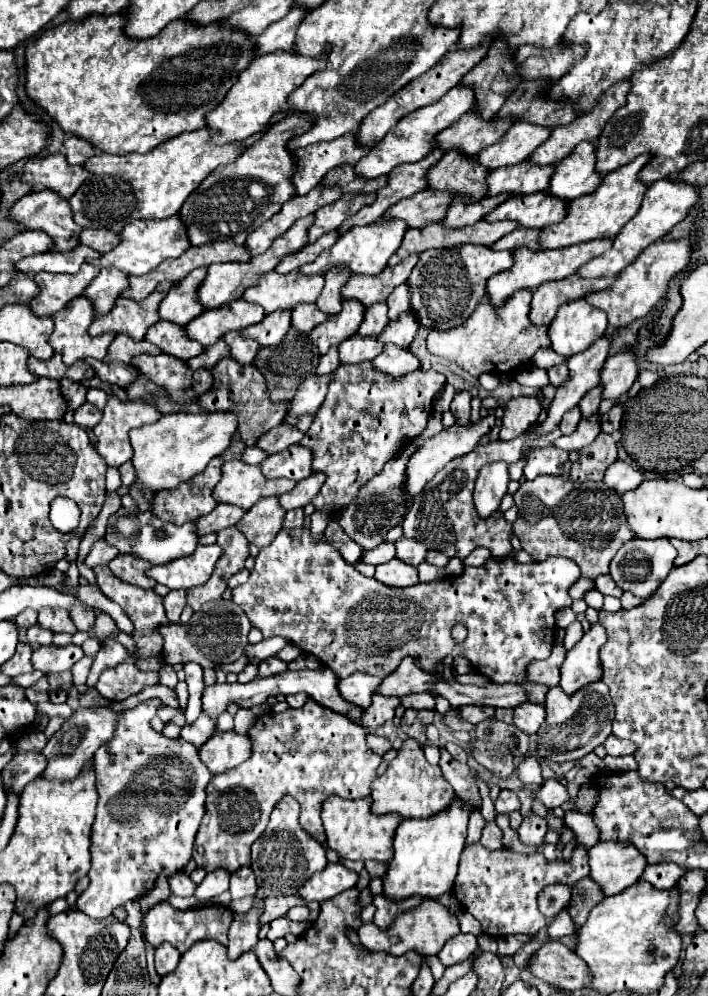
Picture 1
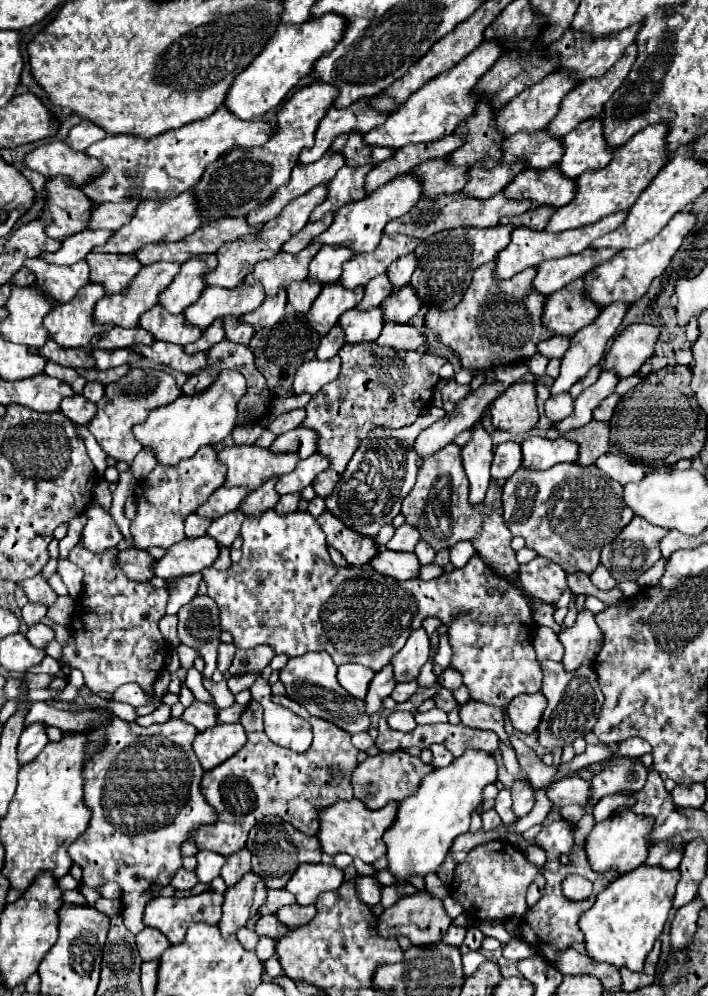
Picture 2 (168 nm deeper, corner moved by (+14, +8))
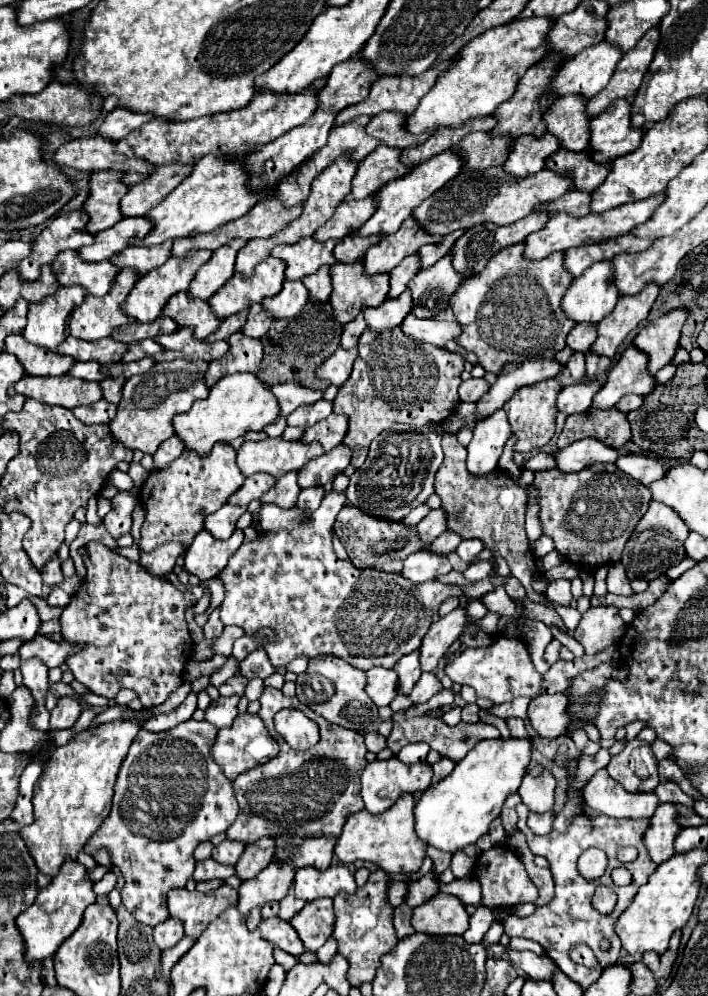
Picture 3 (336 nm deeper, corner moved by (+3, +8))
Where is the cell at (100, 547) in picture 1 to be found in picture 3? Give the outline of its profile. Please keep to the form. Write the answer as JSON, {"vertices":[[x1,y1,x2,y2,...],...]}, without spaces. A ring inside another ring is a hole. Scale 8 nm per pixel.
{"vertices":[[117,492,117,496,111,500,111,512,103,518,103,526,115,540,131,532,131,512,137,502,135,492]]}

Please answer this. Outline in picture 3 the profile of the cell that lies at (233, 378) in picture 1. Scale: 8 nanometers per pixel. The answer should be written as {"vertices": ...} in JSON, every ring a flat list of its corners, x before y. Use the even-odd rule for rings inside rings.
{"vertices":[[243,332,233,334,229,340,229,352,225,358,219,358,209,364,205,374,205,384,211,388,219,378,235,372,259,372,259,364,263,360,263,346,259,340,245,336]]}

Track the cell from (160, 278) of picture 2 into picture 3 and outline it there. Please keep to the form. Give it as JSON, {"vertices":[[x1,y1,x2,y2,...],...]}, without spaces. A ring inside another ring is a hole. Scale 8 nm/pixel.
{"vertices":[[199,250,199,252,191,254,189,258,169,258,163,266,147,272,145,276,141,276,141,278,137,280,137,284,135,284,133,290,129,292,127,300,123,302,123,310,125,310,129,316,133,316,137,322,143,322,143,324,153,322,157,316,161,316,161,308,165,306,165,302,167,302,173,294,187,290,191,278,193,278,195,272,199,270,199,266,205,264,209,258,211,258,211,252,207,252,207,250]]}

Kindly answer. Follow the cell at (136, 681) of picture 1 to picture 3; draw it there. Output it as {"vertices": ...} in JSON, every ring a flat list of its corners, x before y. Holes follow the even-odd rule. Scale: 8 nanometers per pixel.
{"vertices":[[87,542,85,550,87,578,83,580,81,588,71,596,71,602,61,614,63,638,73,644,83,642,85,646,81,646,79,652,69,656,65,664,75,674,75,680,85,684,91,692,99,696,111,700,121,688,131,688,139,694,143,708,163,704,167,696,177,686,181,686,183,668,193,654,193,640,185,622,185,608,195,602,193,594,179,592,167,578,151,576,137,562,113,552,101,542]]}

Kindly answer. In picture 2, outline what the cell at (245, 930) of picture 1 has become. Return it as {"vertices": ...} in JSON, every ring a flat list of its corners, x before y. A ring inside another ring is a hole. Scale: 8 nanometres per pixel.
{"vertices":[[248,872,238,884,230,886,224,892,224,906,222,906,222,918,220,918,220,932,222,936,230,936,234,934,238,928,246,926,250,912,252,912,252,904,254,904,254,892,256,892,256,884,262,878,254,872]]}

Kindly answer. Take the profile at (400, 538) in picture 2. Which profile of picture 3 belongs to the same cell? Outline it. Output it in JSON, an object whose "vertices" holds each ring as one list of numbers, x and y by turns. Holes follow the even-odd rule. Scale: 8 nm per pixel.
{"vertices":[[431,510,419,524,417,534,423,540,423,544,431,544,439,534,447,530,445,526,445,512,443,510]]}

